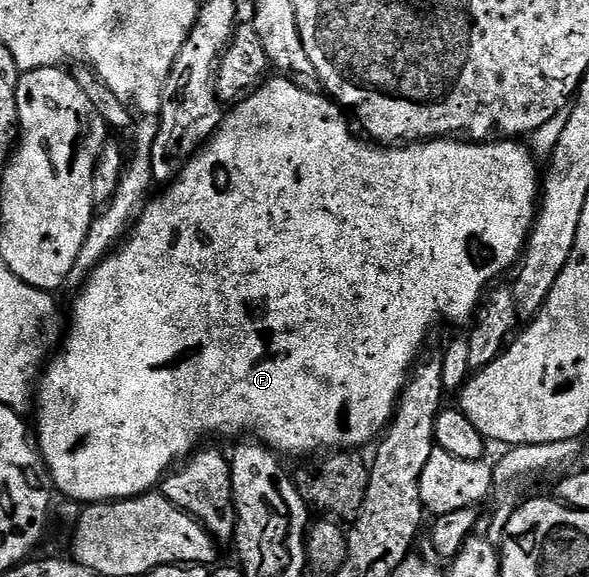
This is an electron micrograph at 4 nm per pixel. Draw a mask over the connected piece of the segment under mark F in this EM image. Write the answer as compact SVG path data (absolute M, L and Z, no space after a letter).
M274 78L274 79L275 79L275 80L271 80L271 79L268 79L268 80L267 80L267 81L266 81L266 82L264 82L264 83L262 83L262 84L260 84L260 85L259 85L259 87L258 87L258 88L256 88L256 89L254 89L254 91L252 91L252 92L251 92L251 93L250 93L250 94L248 94L248 95L246 95L246 96L244 96L244 97L242 97L242 99L240 99L240 100L239 100L239 101L238 101L238 103L236 103L236 104L235 104L235 105L234 105L234 107L232 107L232 108L235 108L235 107L236 107L236 108L235 108L235 109L233 109L233 110L232 110L232 112L231 112L231 113L229 113L229 114L228 114L228 116L227 116L227 113L226 113L226 115L224 115L224 116L223 116L223 117L222 117L222 119L220 119L220 122L219 122L219 128L218 128L218 130L217 130L217 131L216 131L216 132L215 132L215 134L214 134L214 136L212 136L212 137L211 137L211 139L210 139L210 140L208 140L208 141L207 141L207 143L206 143L206 144L204 144L204 145L203 145L203 147L202 147L202 148L200 148L200 149L199 149L199 151L198 151L198 152L196 152L196 153L195 153L195 155L194 155L194 156L192 156L192 157L191 157L191 159L190 159L190 160L188 160L188 161L187 161L187 164L186 164L186 165L185 165L185 167L183 167L183 171L182 171L182 172L180 172L180 173L179 173L179 175L178 175L178 176L176 176L176 177L175 177L175 179L174 179L174 180L172 180L172 181L170 181L170 183L168 183L168 184L167 184L167 185L166 185L166 188L167 188L167 192L163 192L163 193L161 193L161 194L160 194L160 196L155 196L155 195L152 195L152 196L151 196L151 197L150 197L150 199L148 199L148 200L147 200L147 201L146 201L146 203L144 203L144 204L143 204L143 206L142 206L142 209L141 209L141 211L140 211L140 212L139 212L139 213L138 213L138 216L137 216L137 219L136 219L136 220L135 220L135 221L134 221L134 223L132 223L132 224L131 224L131 225L130 225L130 228L129 228L129 235L128 235L128 236L127 236L127 237L126 237L126 239L124 239L124 240L123 240L123 241L122 241L122 243L120 243L120 244L119 244L119 245L118 245L118 247L116 247L116 248L115 248L115 249L114 249L114 250L112 250L112 251L110 251L110 252L108 252L108 254L107 254L107 255L106 255L106 256L105 256L105 257L103 257L103 260L102 260L102 261L100 261L100 263L99 263L99 264L98 264L98 265L96 265L96 267L95 267L95 268L94 268L94 269L92 269L92 271L91 271L91 273L90 273L90 275L89 275L89 277L88 277L88 278L87 278L87 279L86 279L86 281L85 281L85 283L84 283L84 284L83 284L83 285L82 285L82 288L81 288L81 291L80 291L80 292L79 292L79 293L81 293L81 292L83 292L83 293L81 293L81 294L80 294L80 296L79 296L79 297L77 297L77 298L76 298L76 300L75 300L75 309L73 309L73 310L72 310L72 312L71 312L71 329L69 329L69 330L68 330L68 332L67 332L67 329L66 329L66 332L65 332L65 339L64 339L64 340L63 340L63 341L62 341L62 344L61 344L61 349L62 349L62 348L63 348L63 352L59 352L59 351L56 351L56 352L55 352L55 353L54 353L54 356L53 356L53 359L52 359L52 360L51 360L51 361L50 361L50 363L48 363L48 364L47 364L47 365L46 365L46 368L45 368L45 371L44 371L44 372L43 372L43 373L42 373L42 376L41 376L41 379L40 379L40 380L39 380L39 381L38 381L38 384L37 384L37 406L38 406L38 402L39 402L39 421L37 421L37 422L36 422L36 424L33 424L33 432L34 432L34 435L35 435L35 436L36 436L36 437L37 437L37 447L38 447L38 449L39 449L39 453L41 453L41 454L42 454L42 456L43 456L43 460L44 460L44 462L46 462L46 464L47 464L47 472L48 472L48 473L49 473L49 474L50 474L50 476L51 476L51 482L52 482L52 485L53 485L53 488L54 488L54 491L55 491L55 492L56 492L56 493L59 493L59 492L64 492L64 494L65 494L65 495L67 495L67 496L68 496L68 498L69 498L69 499L71 499L71 500L80 500L80 502L81 502L81 503L80 503L80 505L83 505L83 506L86 506L86 505L89 505L89 504L102 504L102 503L104 503L104 502L110 502L110 501L113 501L113 500L134 500L134 499L135 499L135 497L137 497L137 496L142 496L142 495L143 495L143 493L144 493L144 492L149 492L149 491L152 491L152 489L154 489L154 488L155 488L155 487L156 487L156 485L158 485L158 484L159 484L159 483L160 483L160 481L162 481L162 479L163 479L163 477L164 477L164 476L166 476L166 475L167 475L167 473L168 473L168 471L169 471L169 470L171 470L171 469L174 469L174 468L175 468L175 467L176 467L176 465L178 465L178 464L179 464L179 463L180 463L180 462L182 462L182 461L184 461L184 460L186 460L186 459L187 459L187 457L188 457L188 456L190 456L190 455L191 455L191 453L192 453L192 452L194 452L194 451L196 451L196 449L198 449L198 448L199 448L199 447L200 447L200 445L202 445L202 444L203 444L203 443L204 443L204 441L206 441L206 440L203 440L203 439L205 439L205 438L206 438L206 436L239 436L239 435L240 435L240 436L239 436L239 437L242 437L242 436L243 436L243 435L244 435L244 434L250 434L250 435L251 435L251 436L252 436L252 437L254 437L254 439L255 439L255 440L256 440L256 441L259 441L259 442L262 442L262 443L264 443L264 444L266 444L266 445L267 445L267 447L268 447L268 448L270 448L270 449L272 449L272 450L274 450L274 451L275 451L275 452L276 452L276 453L279 453L279 454L282 454L282 455L283 455L283 456L284 456L284 457L286 457L286 456L285 456L285 455L287 455L287 456L307 456L307 455L309 455L309 454L310 454L310 452L319 452L319 451L320 451L320 452L319 452L319 453L322 453L322 452L323 452L323 451L324 451L324 450L343 450L343 449L347 449L347 450L359 450L359 449L362 449L362 447L361 447L361 446L362 446L362 444L367 444L367 443L369 443L369 442L370 442L370 440L371 440L371 439L373 439L373 440L372 440L372 441L374 441L374 440L375 440L375 439L376 439L376 437L378 437L378 436L379 436L379 435L380 435L380 433L382 433L382 432L383 432L383 431L384 431L384 429L386 429L386 427L387 427L387 425L388 425L388 424L390 424L390 422L391 422L391 418L392 418L392 416L394 416L394 415L395 415L395 406L396 406L396 404L398 404L398 403L399 403L399 395L400 395L400 394L402 394L402 393L403 393L403 387L404 387L404 386L406 386L406 385L407 385L407 378L408 378L408 376L410 376L410 374L411 374L411 370L412 370L412 367L413 367L413 365L414 365L414 364L415 364L415 363L416 363L416 361L418 361L418 360L419 360L419 359L420 359L420 356L421 356L421 353L422 353L422 352L423 352L423 351L424 351L424 349L423 349L423 350L422 350L422 348L423 348L423 343L425 343L425 342L426 342L426 340L427 340L427 335L429 335L429 334L430 334L430 332L431 332L431 327L433 327L433 326L434 326L434 324L435 324L435 323L437 323L437 322L438 322L438 320L452 320L452 322L453 322L453 323L455 323L455 324L463 324L463 323L465 323L465 322L466 322L466 320L467 320L467 319L468 319L468 321L470 321L470 320L471 320L471 319L472 319L472 317L474 317L474 316L475 316L475 315L476 315L476 312L477 312L477 311L479 311L479 308L480 308L480 305L481 305L481 304L482 304L482 303L483 303L483 301L484 301L484 297L485 297L485 296L487 296L487 294L488 294L488 292L489 292L489 289L490 289L490 288L491 288L491 287L492 287L492 285L494 285L494 284L495 284L495 283L496 283L496 281L494 281L494 280L495 280L495 279L497 279L497 278L498 278L498 276L503 276L503 275L505 275L505 274L506 274L506 272L507 272L507 271L509 271L509 270L510 270L510 268L511 268L511 267L512 267L512 268L511 268L511 271L512 271L512 269L514 269L514 268L515 268L515 267L516 267L516 265L518 265L518 264L519 264L519 263L520 263L520 260L521 260L521 257L522 257L522 254L523 254L523 249L524 249L524 248L526 248L526 247L527 247L527 237L528 237L528 236L530 236L530 234L531 234L531 226L532 226L532 224L534 224L534 223L535 223L535 214L536 214L536 211L537 211L537 201L538 201L538 200L539 200L539 199L540 199L540 196L541 196L541 168L538 168L538 166L537 166L537 165L535 165L535 160L536 160L536 157L535 157L535 156L534 156L534 155L533 155L533 153L532 153L532 151L531 151L531 149L530 149L530 147L528 147L528 145L527 145L527 144L526 144L526 143L523 143L523 142L520 142L520 141L519 141L519 140L518 140L518 139L515 139L515 138L495 138L495 139L492 139L492 140L491 140L491 141L490 141L490 142L468 142L468 141L467 141L467 140L466 140L466 139L463 139L463 138L440 138L440 139L437 139L437 140L429 140L429 141L426 141L426 142L411 142L411 143L408 143L408 144L407 144L407 145L406 145L406 146L376 146L376 145L375 145L375 144L374 144L374 143L371 143L371 142L368 142L368 141L367 141L367 140L366 140L366 139L363 139L363 140L364 140L364 141L363 141L363 140L358 140L358 138L357 138L357 137L355 137L355 132L354 132L354 130L353 130L353 129L351 129L351 124L352 124L352 121L351 121L351 120L350 120L350 119L348 119L348 117L347 117L347 116L346 116L346 115L345 115L345 112L344 112L344 109L343 109L343 108L342 108L342 107L340 107L340 105L338 105L338 104L336 104L336 103L335 103L335 101L334 101L334 100L332 100L332 99L331 99L331 97L330 97L330 96L328 96L328 95L326 95L326 94L320 94L320 93L319 93L319 92L318 92L318 91L315 91L315 90L312 90L312 89L309 89L309 88L302 88L302 87L301 87L301 85L300 85L300 84L294 84L294 82L293 82L293 81L292 81L292 80L288 80L288 79L286 79L286 78Z

